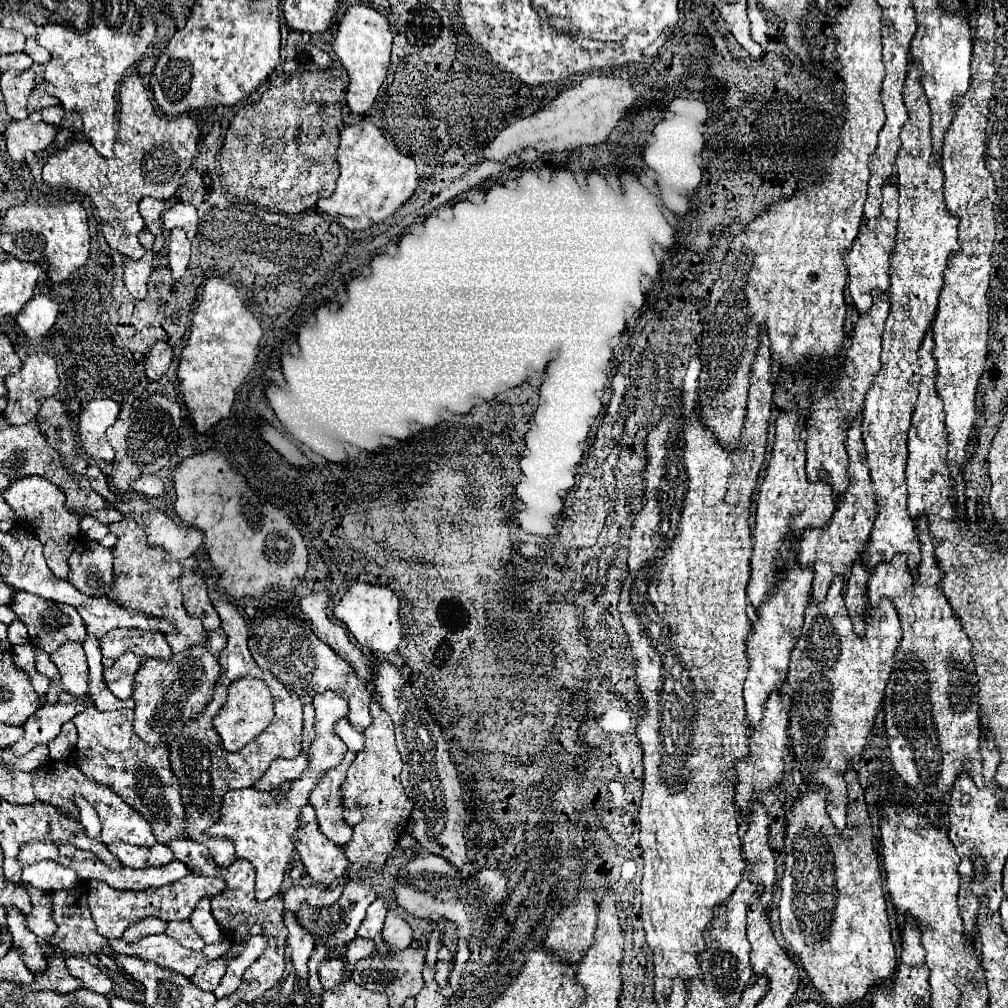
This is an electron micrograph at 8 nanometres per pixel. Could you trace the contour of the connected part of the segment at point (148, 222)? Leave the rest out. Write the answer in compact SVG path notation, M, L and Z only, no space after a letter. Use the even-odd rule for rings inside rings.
M145 197L139 203L139 213L145 219L145 229L153 233L155 243L153 243L153 251L159 253L163 249L165 243L165 235L163 235L163 225L161 225L161 215L165 211L165 203L161 199L153 199L153 197Z

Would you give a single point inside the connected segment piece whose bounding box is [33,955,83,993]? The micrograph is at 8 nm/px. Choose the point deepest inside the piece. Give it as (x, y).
(58, 979)

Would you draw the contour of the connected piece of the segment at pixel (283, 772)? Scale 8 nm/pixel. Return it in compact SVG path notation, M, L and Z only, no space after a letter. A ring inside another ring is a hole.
M303 751L293 761L277 759L277 761L271 763L271 767L265 771L265 775L255 783L255 787L261 789L261 791L273 791L273 789L277 789L279 781L283 781L283 779L289 779L289 781L301 779L301 773L305 771L307 765L309 765L307 751Z

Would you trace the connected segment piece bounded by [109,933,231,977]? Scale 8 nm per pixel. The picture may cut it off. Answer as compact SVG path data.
M149 935L139 939L137 943L125 943L121 939L109 941L109 947L113 953L119 955L135 955L141 957L143 961L153 961L161 967L173 969L175 973L181 973L185 977L193 977L197 965L205 965L207 961L213 961L221 955L225 955L231 947L231 941L223 937L217 943L205 945L201 951L185 949L177 941L173 941L169 935Z

